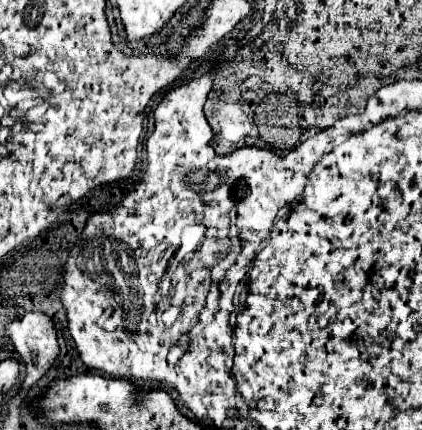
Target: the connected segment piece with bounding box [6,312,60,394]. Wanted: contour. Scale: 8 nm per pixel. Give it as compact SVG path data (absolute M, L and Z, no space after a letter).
M28 312L6 330L16 346L16 352L26 364L26 378L20 390L20 394L26 394L54 366L54 360L60 354L56 326L46 314Z

